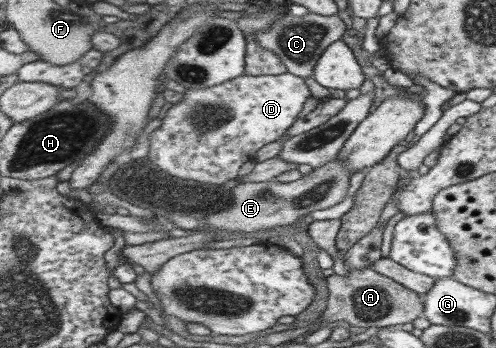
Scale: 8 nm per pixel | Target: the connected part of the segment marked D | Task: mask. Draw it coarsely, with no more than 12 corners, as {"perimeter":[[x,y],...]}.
{"perimeter":[[305,78],[189,89],[147,157],[222,185],[285,134]]}

